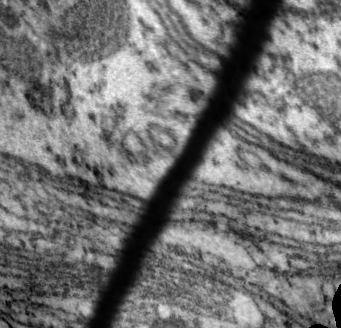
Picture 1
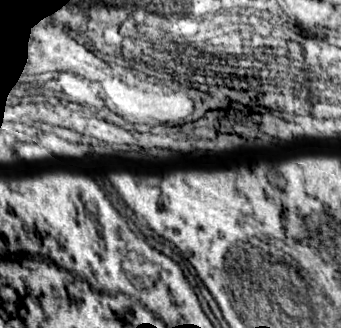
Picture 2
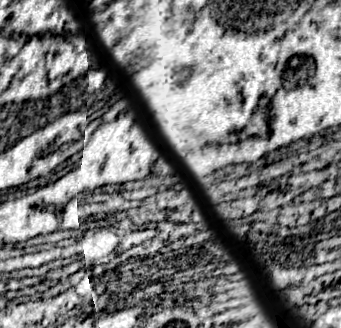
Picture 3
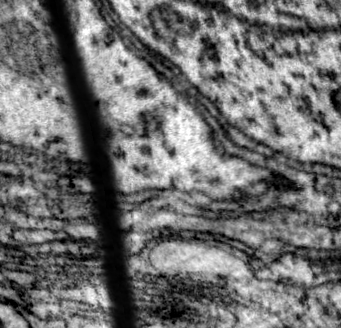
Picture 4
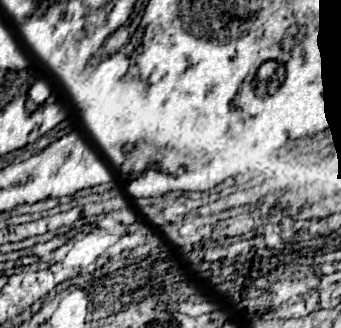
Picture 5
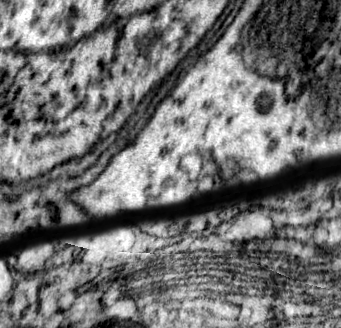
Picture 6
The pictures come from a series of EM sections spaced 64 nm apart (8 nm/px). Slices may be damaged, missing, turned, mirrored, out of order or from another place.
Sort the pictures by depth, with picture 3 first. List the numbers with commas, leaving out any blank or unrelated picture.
3, 5, 1, 2, 4, 6

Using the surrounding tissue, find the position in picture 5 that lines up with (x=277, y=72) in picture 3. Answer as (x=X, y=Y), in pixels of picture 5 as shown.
(x=250, y=79)

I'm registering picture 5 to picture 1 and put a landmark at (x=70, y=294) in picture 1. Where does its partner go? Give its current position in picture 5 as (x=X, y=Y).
(x=276, y=284)

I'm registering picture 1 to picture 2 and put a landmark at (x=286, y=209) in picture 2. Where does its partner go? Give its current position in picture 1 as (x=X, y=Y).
(x=61, y=87)

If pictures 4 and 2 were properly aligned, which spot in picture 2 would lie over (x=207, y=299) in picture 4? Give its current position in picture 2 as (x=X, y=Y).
(x=148, y=60)

